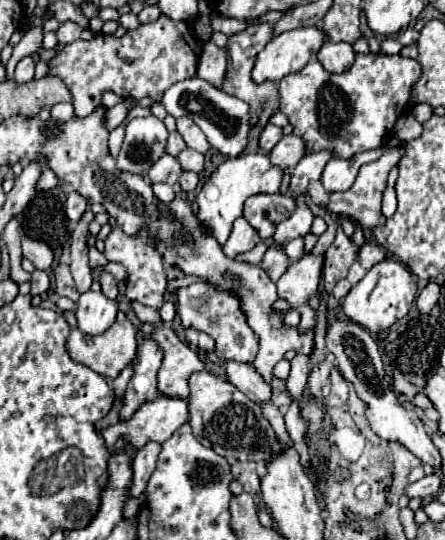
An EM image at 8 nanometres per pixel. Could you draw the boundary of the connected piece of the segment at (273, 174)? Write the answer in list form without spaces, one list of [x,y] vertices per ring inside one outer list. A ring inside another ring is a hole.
[[[243,154],[239,158],[229,158],[211,172],[207,182],[199,190],[199,194],[195,198],[197,220],[223,246],[231,234],[233,222],[243,214],[245,200],[253,194],[275,194],[275,192],[279,192],[281,178],[283,178],[283,170],[273,166],[269,162],[267,154]]]

